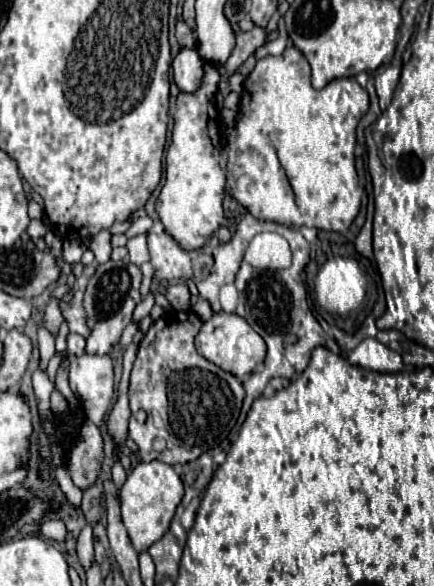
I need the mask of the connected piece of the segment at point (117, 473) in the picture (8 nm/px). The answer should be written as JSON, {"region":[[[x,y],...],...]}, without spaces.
{"region":[[[118,459],[117,461],[115,461],[114,469],[112,466],[112,480],[117,489],[117,496],[119,499],[119,503],[120,503],[120,491],[121,491],[121,488],[122,488],[124,482],[126,481],[126,477],[127,477],[127,475],[125,473],[125,470],[121,465],[120,459]]]}

